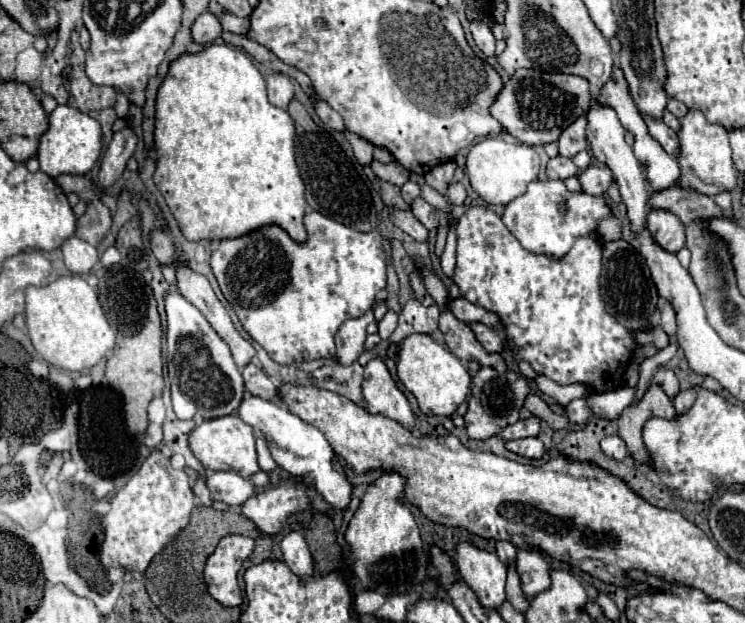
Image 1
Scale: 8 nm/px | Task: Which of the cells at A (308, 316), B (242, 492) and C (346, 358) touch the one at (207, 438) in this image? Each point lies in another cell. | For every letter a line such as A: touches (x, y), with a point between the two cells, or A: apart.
A: apart
B: touches (231, 471)
C: apart

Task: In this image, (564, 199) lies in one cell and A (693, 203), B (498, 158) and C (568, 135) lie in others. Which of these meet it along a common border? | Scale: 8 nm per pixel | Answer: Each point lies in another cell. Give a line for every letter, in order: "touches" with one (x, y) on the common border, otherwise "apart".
A: apart
B: touches (524, 193)
C: apart

